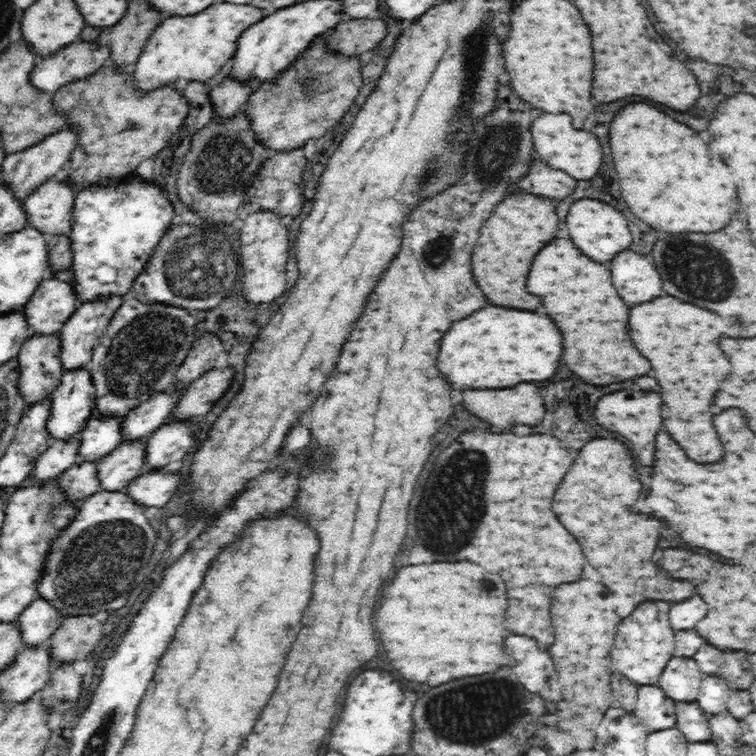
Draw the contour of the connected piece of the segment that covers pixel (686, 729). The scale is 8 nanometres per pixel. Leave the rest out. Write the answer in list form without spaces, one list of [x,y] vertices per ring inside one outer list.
[[[696,702],[676,703],[676,728],[684,733],[690,742],[708,741],[711,738],[709,727],[710,714],[706,714]]]

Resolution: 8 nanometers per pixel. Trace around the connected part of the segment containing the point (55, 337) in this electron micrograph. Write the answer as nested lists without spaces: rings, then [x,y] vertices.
[[[60,333],[32,334],[17,354],[25,406],[49,398],[63,375]]]

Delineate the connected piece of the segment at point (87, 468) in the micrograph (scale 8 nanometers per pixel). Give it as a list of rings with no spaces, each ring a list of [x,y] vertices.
[[[81,461],[59,475],[57,483],[66,492],[67,500],[81,502],[101,490],[98,464],[96,461]]]

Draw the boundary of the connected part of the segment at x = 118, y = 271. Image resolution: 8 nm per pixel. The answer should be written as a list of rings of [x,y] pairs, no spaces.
[[[132,173],[120,181],[102,181],[75,194],[75,223],[68,234],[73,254],[71,268],[74,270],[78,304],[104,300],[112,296],[124,296],[131,292],[137,276],[146,268],[150,255],[175,219],[172,203],[167,193],[154,181],[144,181]]]

